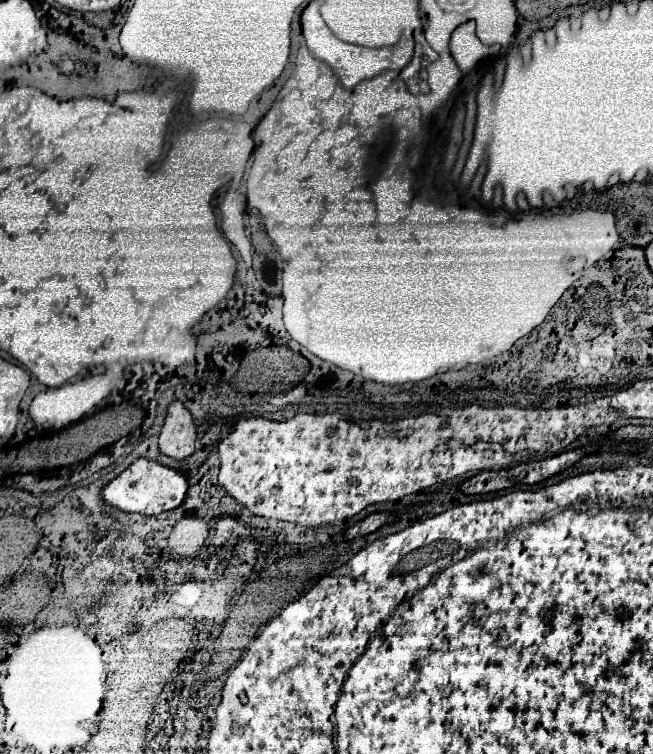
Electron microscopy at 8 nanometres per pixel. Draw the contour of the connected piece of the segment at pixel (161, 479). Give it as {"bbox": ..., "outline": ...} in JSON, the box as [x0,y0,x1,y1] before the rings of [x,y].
{"bbox":[102,459,190,515],"outline":[[[138,459],[136,463],[132,463],[132,467],[122,471],[114,481],[110,481],[104,487],[102,497],[104,497],[104,501],[114,505],[116,509],[122,509],[128,513],[158,515],[162,511],[172,511],[172,509],[180,507],[186,499],[188,487],[190,487],[190,483],[184,477],[184,473],[164,467],[164,465],[150,461],[150,459]]]}

